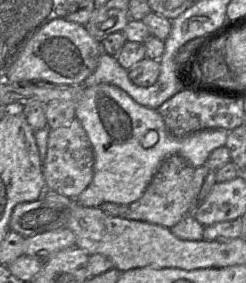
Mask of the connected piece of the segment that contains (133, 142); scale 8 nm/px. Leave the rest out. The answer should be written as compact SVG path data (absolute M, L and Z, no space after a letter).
M106 83L83 90L76 103L75 118L84 128L94 152L92 182L76 200L80 205L91 208L98 208L105 202L125 205L137 201L142 197L160 164L171 155L183 157L195 169L203 166L213 150L225 146L229 132L225 129L207 129L182 138L174 137L167 130L157 110L139 105L125 91Z

